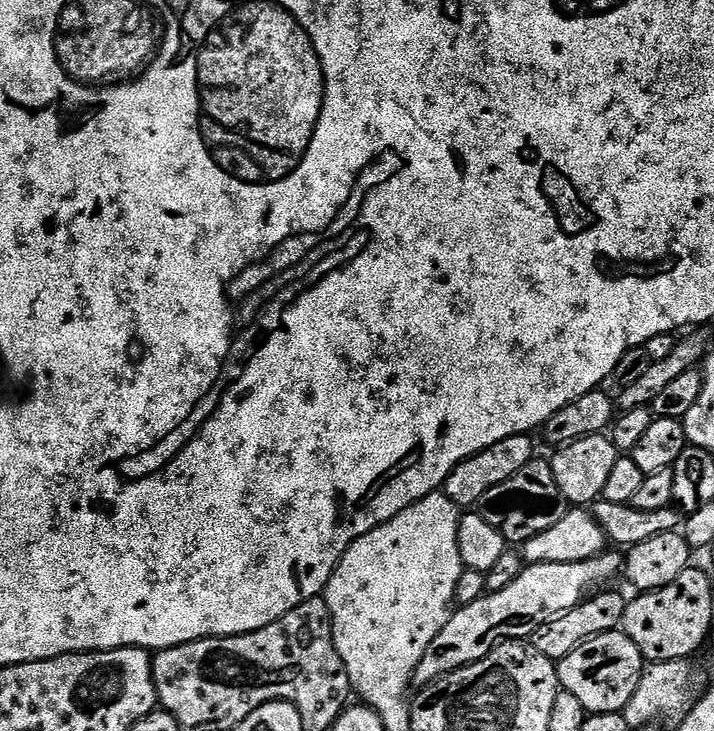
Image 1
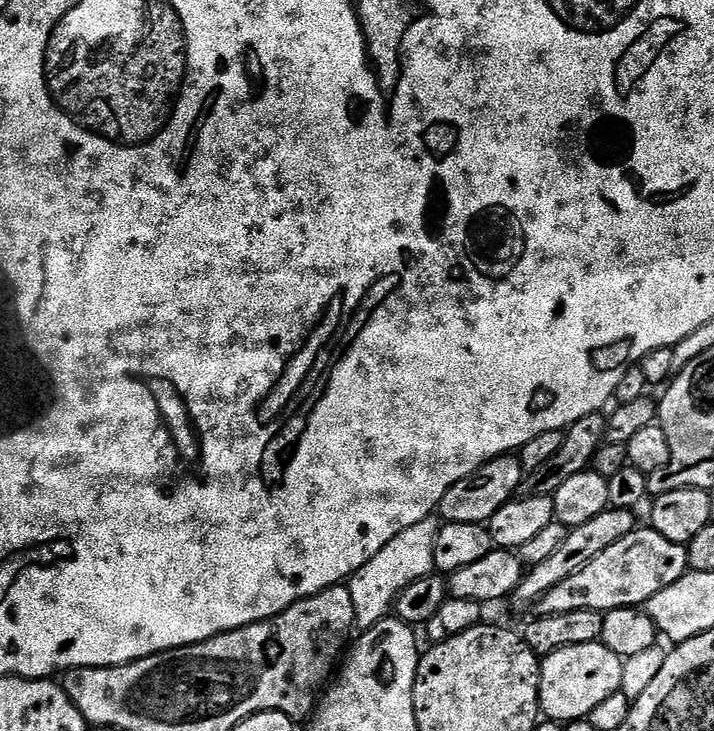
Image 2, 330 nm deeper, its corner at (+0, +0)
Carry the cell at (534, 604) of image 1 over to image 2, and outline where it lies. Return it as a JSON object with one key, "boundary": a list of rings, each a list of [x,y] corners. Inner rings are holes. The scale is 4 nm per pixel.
{"boundary":[[[640,526],[636,531],[626,534],[626,538],[614,542],[614,546],[606,546],[602,554],[598,554],[586,566],[582,566],[582,570],[570,574],[566,582],[558,582],[554,590],[550,590],[535,601],[534,608],[537,608],[535,611],[539,615],[553,616],[566,614],[570,610],[594,610],[606,613],[615,608],[644,606],[650,598],[654,598],[654,594],[658,594],[658,590],[666,590],[666,586],[678,582],[687,571],[689,571],[688,550],[685,545],[670,542],[670,538],[662,538],[662,534],[655,532],[651,526]]]}

